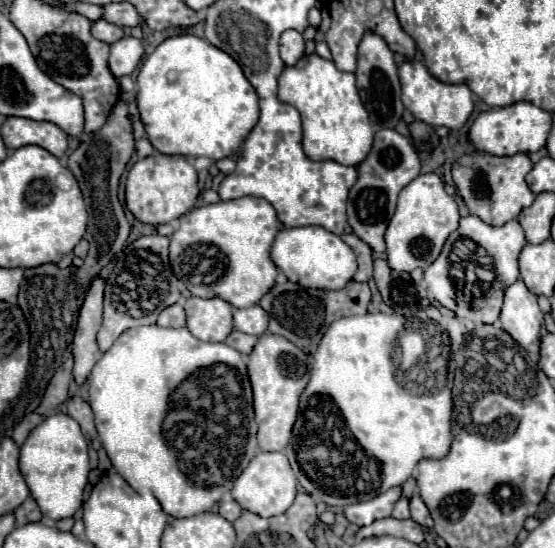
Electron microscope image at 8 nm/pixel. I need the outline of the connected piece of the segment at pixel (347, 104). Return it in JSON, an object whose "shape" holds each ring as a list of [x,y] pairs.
{"shape":[[[318,53],[304,55],[296,65],[284,67],[278,77],[278,97],[298,109],[304,129],[304,153],[314,161],[332,159],[356,167],[372,149],[374,131],[360,101],[354,73],[338,71],[332,61],[322,59]]]}

